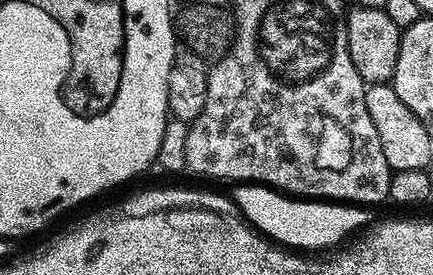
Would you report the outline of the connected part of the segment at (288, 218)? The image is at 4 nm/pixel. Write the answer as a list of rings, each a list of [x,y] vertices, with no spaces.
[[[241,182],[231,189],[237,212],[247,224],[252,225],[264,237],[290,249],[318,251],[347,240],[356,229],[365,228],[371,219],[367,208],[343,202],[328,202],[324,199],[301,199],[283,193],[258,182]]]

